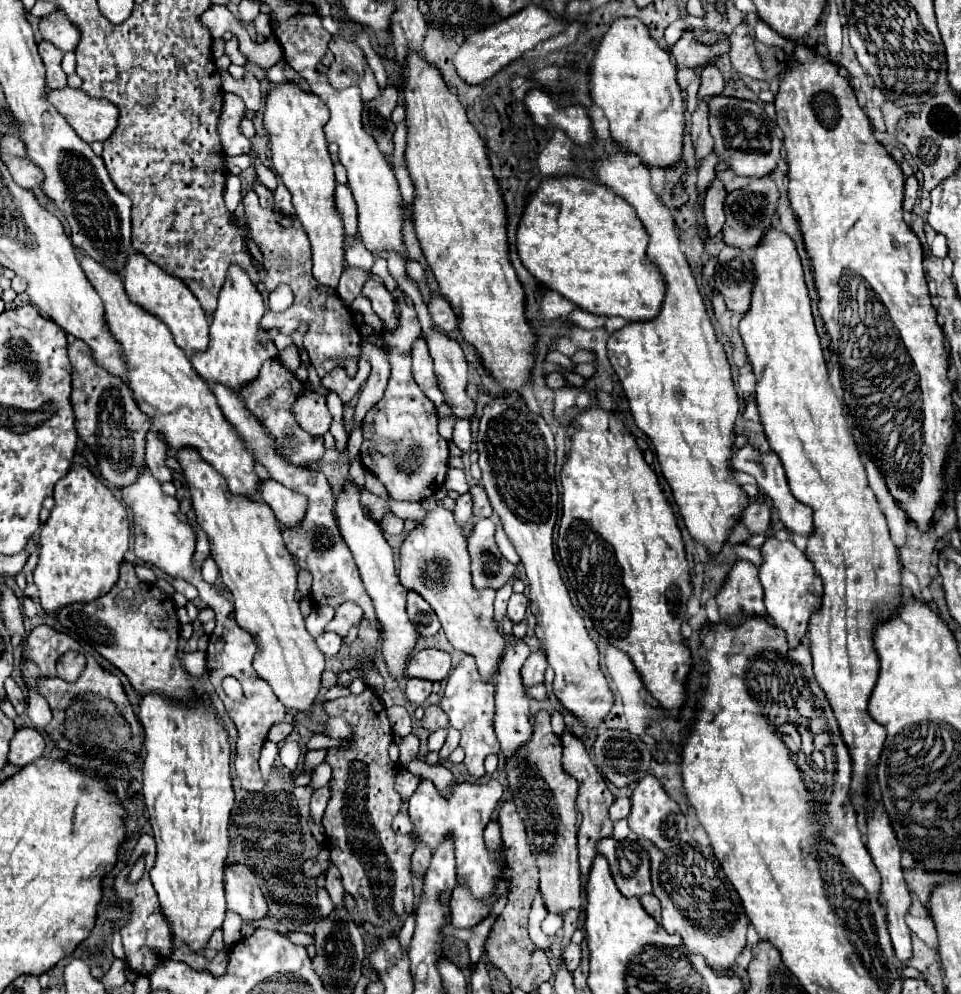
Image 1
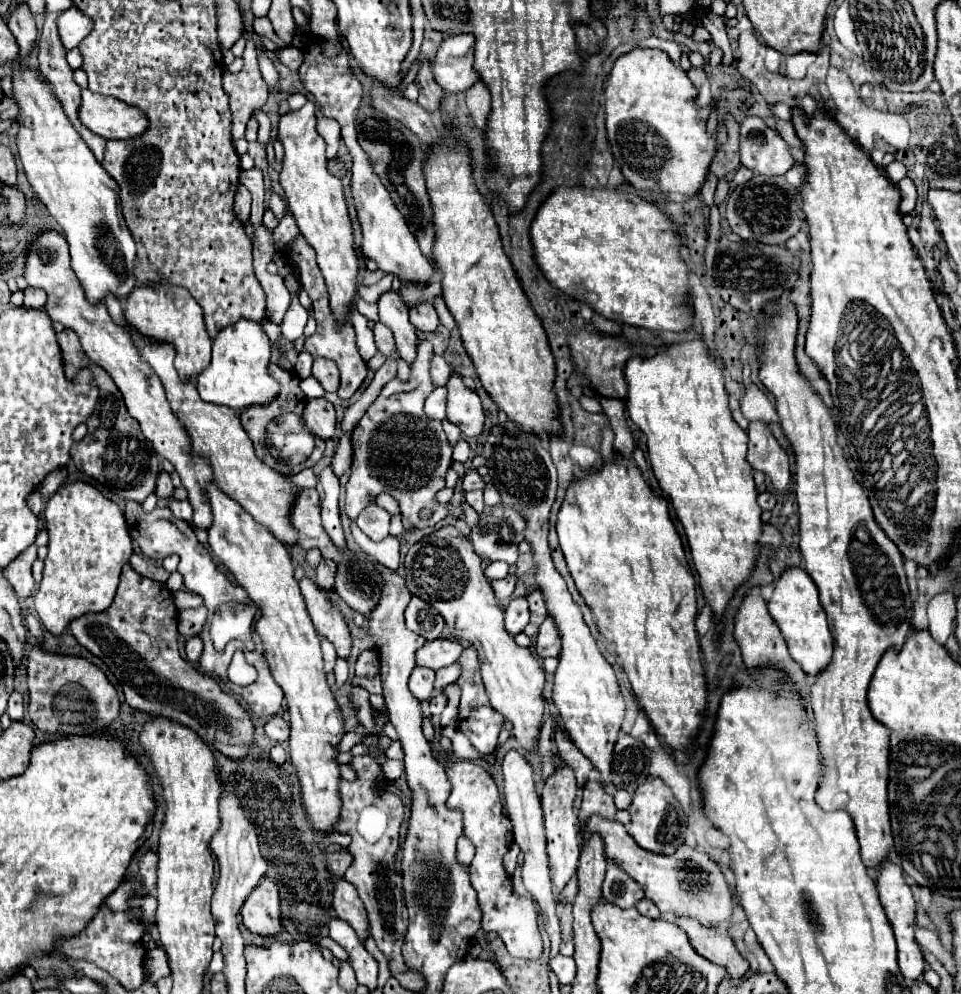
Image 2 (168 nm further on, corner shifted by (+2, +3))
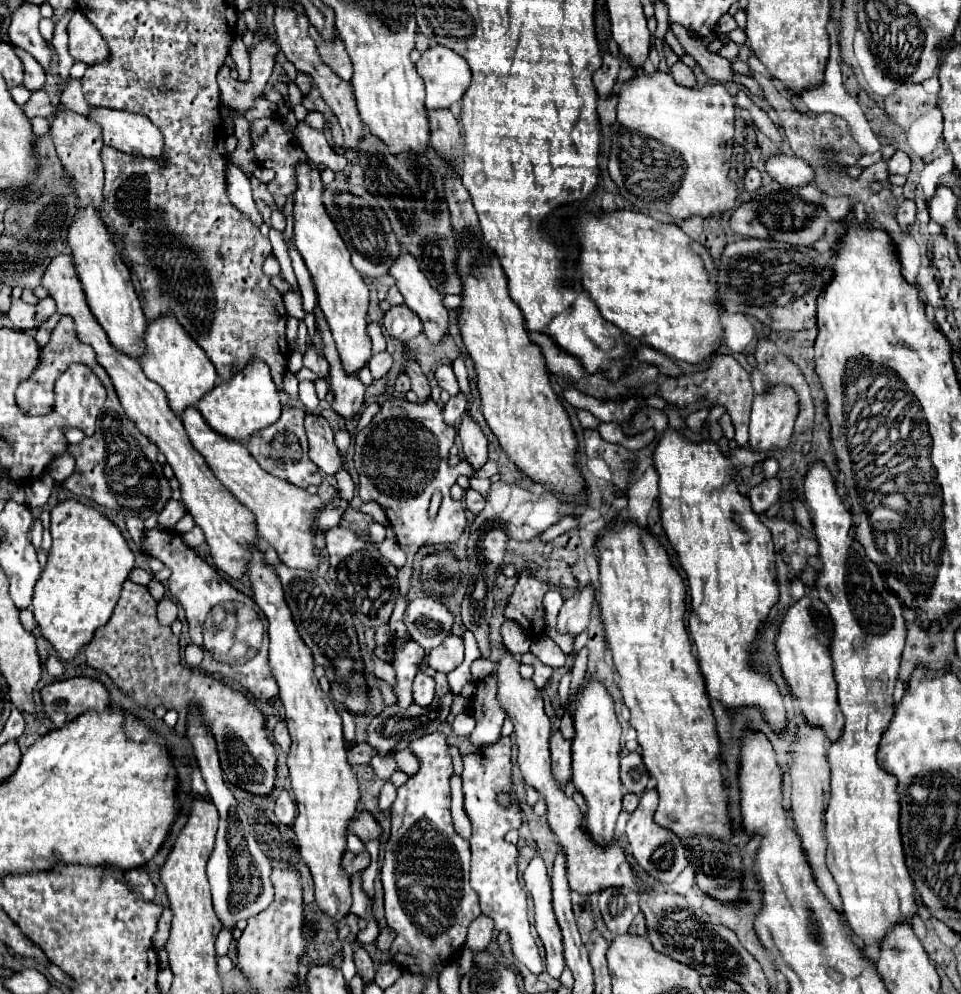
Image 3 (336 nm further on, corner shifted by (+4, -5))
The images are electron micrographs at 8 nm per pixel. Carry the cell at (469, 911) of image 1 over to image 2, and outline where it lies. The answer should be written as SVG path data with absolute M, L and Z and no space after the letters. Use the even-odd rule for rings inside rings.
M461 835L457 841L457 861L463 867L469 867L473 861L473 853L475 853L475 847L471 845L471 841L465 835Z

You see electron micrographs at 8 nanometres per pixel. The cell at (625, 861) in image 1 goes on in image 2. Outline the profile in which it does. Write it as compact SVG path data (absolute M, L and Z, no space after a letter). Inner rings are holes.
M607 865L607 875L603 881L603 897L609 903L615 903L623 909L633 907L639 899L643 899L643 889L639 883L631 881L631 877L627 877L627 873L623 873L623 869L619 869L619 865Z

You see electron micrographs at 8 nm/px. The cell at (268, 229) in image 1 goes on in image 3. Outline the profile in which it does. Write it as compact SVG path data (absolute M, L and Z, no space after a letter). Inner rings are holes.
M317 307L317 319L319 319L323 343L325 343L325 359L329 361L329 367L331 367L331 385L335 391L333 411L337 415L341 415L343 419L353 419L359 415L359 411L363 407L365 385L357 379L357 375L345 375L345 371L341 369L341 361L339 361L333 337L329 333L327 321L323 319L319 307Z

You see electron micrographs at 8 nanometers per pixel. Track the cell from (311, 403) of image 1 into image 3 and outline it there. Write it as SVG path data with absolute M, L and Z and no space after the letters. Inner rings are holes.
M319 415L305 417L305 429L309 437L309 459L327 475L335 475L343 463L339 457L339 449L333 443L333 431L329 423Z

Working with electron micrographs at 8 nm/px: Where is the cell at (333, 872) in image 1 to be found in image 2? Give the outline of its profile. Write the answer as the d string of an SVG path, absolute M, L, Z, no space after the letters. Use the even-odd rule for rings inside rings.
M339 879L335 883L333 909L339 919L347 921L357 931L361 941L365 941L369 937L369 925L367 925L367 915L363 911L363 903L359 901L355 887L351 887L345 879Z

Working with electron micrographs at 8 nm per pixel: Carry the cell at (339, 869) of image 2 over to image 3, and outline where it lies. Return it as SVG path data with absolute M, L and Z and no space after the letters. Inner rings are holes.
M347 851L345 857L343 857L343 869L349 875L355 875L355 873L367 869L369 863L371 863L371 855L367 851L363 851L363 853L351 853L351 851Z

